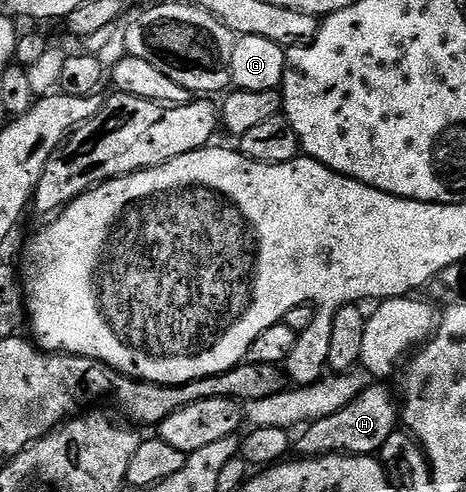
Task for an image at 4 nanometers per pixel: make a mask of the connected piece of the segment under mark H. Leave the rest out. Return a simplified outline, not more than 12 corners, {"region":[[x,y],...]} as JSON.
{"region":[[368,385],[312,420],[300,457],[370,456],[397,430],[399,404]]}

